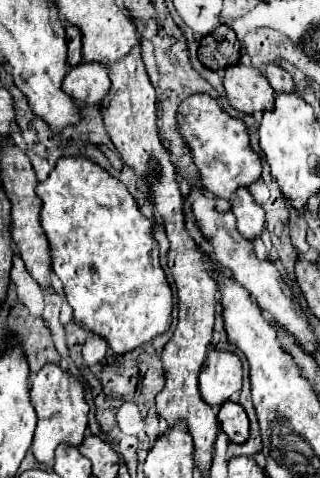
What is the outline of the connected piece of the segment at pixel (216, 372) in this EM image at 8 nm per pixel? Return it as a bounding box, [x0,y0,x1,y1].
[200,347,242,405]

